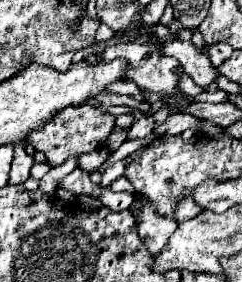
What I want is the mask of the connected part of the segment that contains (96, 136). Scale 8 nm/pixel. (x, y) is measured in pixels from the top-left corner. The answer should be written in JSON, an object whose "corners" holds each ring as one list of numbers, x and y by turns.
{"corners":[[83,104,77,108,69,106,57,112,57,116,49,120,49,124,41,126,37,132,31,132,29,142,33,144,35,150,41,150,47,156,47,162,51,166,59,166,65,160,69,160,71,156,79,156,79,154,85,154,85,152,91,152,103,146,113,126,115,126,115,118,111,114,101,112,95,104]]}

